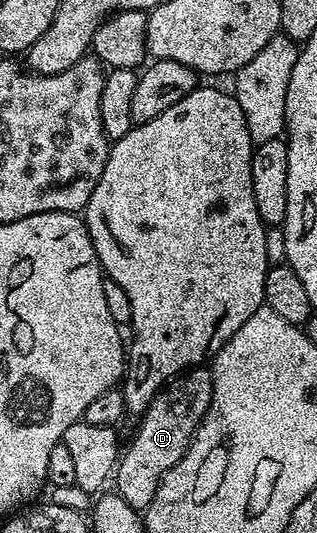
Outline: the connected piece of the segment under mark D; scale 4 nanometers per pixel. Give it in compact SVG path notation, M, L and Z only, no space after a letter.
M195 367L186 370L184 373L171 377L156 396L150 400L150 405L137 422L138 430L130 441L130 446L125 446L124 452L118 458L116 470L116 492L123 497L134 509L145 511L152 503L164 475L180 463L180 459L188 451L190 441L198 430L198 424L204 419L208 407L212 403L212 375L206 367Z

